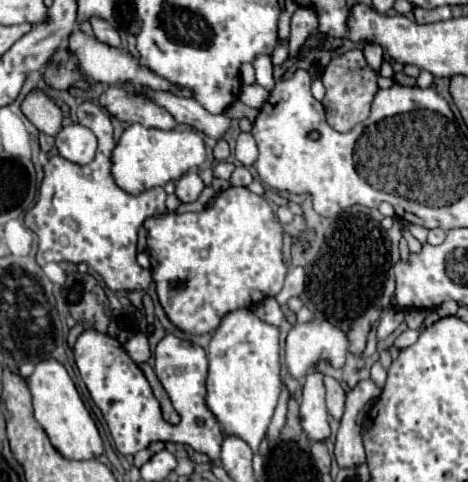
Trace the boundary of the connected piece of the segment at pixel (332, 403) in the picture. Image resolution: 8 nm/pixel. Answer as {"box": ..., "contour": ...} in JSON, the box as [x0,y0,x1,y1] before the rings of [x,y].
{"box":[323,375,345,419],"contour":[[[325,375],[323,377],[325,389],[327,389],[327,411],[331,413],[331,417],[339,419],[339,415],[343,415],[343,403],[345,403],[345,391],[339,385],[337,379]]]}

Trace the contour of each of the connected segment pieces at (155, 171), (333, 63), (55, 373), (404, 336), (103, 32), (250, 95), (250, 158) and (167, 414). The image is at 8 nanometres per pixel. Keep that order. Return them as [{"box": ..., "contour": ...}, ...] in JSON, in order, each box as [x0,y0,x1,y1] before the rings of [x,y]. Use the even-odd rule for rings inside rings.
[{"box":[113,123,205,193],"contour":[[[139,123],[125,129],[121,135],[115,155],[113,155],[113,175],[119,187],[131,193],[147,191],[147,187],[165,185],[169,179],[177,181],[181,175],[185,175],[191,169],[197,169],[205,161],[205,143],[201,133],[197,131],[161,131],[161,129],[147,129]]]},{"box":[321,49,379,131],"contour":[[[351,49],[329,61],[329,65],[321,77],[321,81],[327,89],[327,93],[323,97],[323,107],[327,113],[327,123],[335,131],[351,131],[351,127],[355,127],[357,123],[367,119],[371,101],[373,101],[375,93],[379,91],[377,77],[379,77],[379,73],[369,67],[361,49]]]},{"box":[27,359,103,461],"contour":[[[55,359],[41,361],[35,367],[33,375],[27,379],[27,385],[33,395],[35,419],[45,429],[53,447],[63,457],[83,461],[83,459],[97,459],[103,453],[103,441],[101,441],[101,435],[95,427],[95,421],[91,419],[89,411],[85,409],[75,385],[69,377],[69,373],[65,371],[65,367],[59,361],[55,361]]]},{"box":[393,329,419,349],"contour":[[[407,329],[407,331],[403,331],[403,333],[395,339],[393,347],[395,347],[395,349],[407,349],[407,347],[411,347],[411,345],[417,341],[417,337],[419,337],[419,331]]]},{"box":[91,17,121,47],"contour":[[[93,17],[93,19],[91,19],[91,25],[93,25],[93,33],[95,33],[95,37],[97,37],[101,43],[111,45],[111,47],[121,47],[119,33],[117,33],[107,21]]]},{"box":[241,83,269,107],"contour":[[[257,83],[243,85],[243,89],[241,89],[241,101],[245,105],[249,105],[249,107],[261,107],[265,103],[267,95],[269,95],[269,91],[263,89],[263,87],[259,87]]]},{"box":[235,133,259,165],"contour":[[[239,133],[237,137],[237,147],[235,147],[235,157],[245,165],[253,165],[255,159],[257,159],[259,151],[257,151],[257,145],[255,145],[255,139],[251,133]]]},{"box":[141,363,179,423],"contour":[[[143,363],[143,365],[141,365],[141,371],[143,371],[143,375],[147,377],[147,381],[149,381],[149,385],[151,385],[151,389],[153,389],[157,401],[161,403],[165,421],[169,421],[169,423],[179,423],[179,415],[177,415],[177,411],[173,409],[173,405],[171,405],[171,401],[169,401],[165,389],[163,389],[163,385],[159,383],[159,379],[157,379],[155,371],[151,369],[151,365],[149,365],[149,363]]]}]

